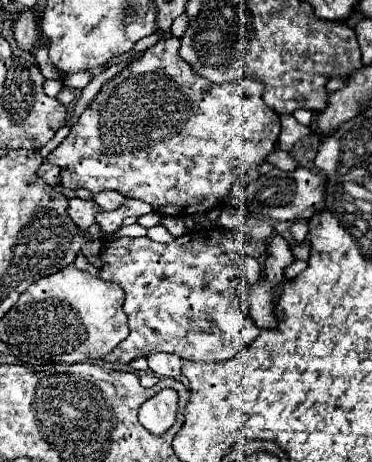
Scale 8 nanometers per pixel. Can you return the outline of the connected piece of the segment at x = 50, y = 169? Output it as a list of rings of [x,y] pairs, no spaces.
[[[45,162],[45,164],[39,168],[41,178],[43,178],[47,184],[51,184],[51,186],[57,186],[57,184],[59,184],[59,172],[61,172],[61,168],[55,166],[55,164],[49,164],[49,162]]]

